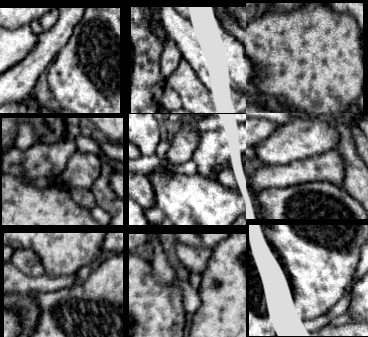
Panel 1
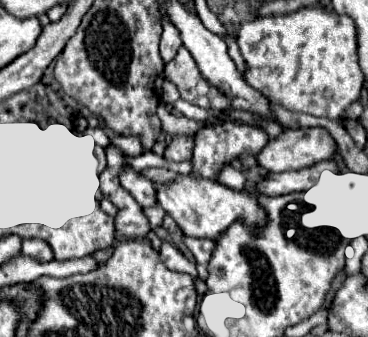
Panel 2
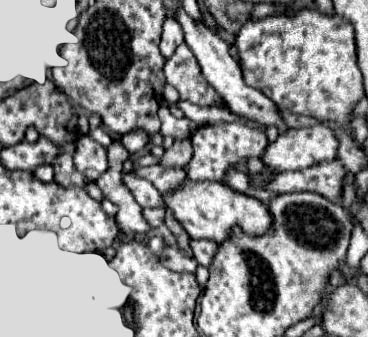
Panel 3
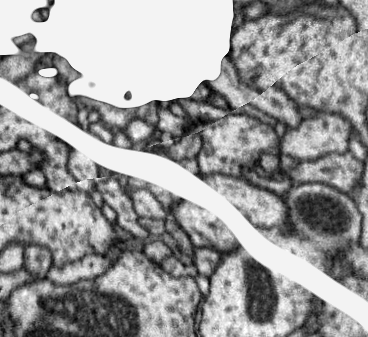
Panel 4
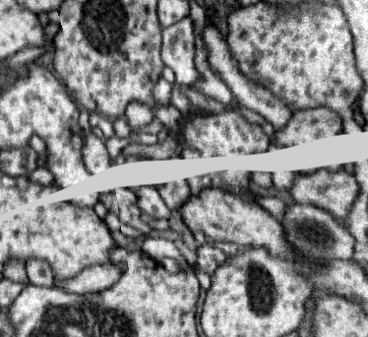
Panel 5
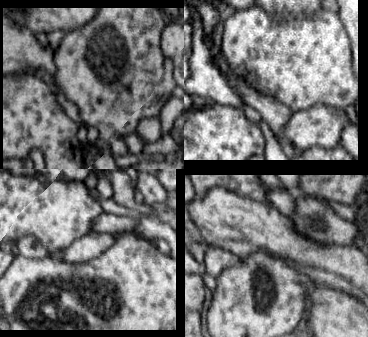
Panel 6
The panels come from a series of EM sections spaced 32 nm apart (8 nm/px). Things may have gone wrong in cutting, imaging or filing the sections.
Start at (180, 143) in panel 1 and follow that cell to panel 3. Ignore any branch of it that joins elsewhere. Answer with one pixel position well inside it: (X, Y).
(178, 157)

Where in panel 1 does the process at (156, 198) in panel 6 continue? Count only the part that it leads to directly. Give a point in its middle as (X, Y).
(137, 186)

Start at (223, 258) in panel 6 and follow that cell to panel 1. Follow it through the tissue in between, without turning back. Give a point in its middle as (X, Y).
(197, 259)

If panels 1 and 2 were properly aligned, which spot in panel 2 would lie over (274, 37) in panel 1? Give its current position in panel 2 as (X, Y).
(270, 38)

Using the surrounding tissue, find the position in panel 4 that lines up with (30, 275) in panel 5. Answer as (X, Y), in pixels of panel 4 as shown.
(28, 266)

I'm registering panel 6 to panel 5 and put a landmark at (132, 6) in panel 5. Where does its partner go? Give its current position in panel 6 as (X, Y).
(136, 42)

